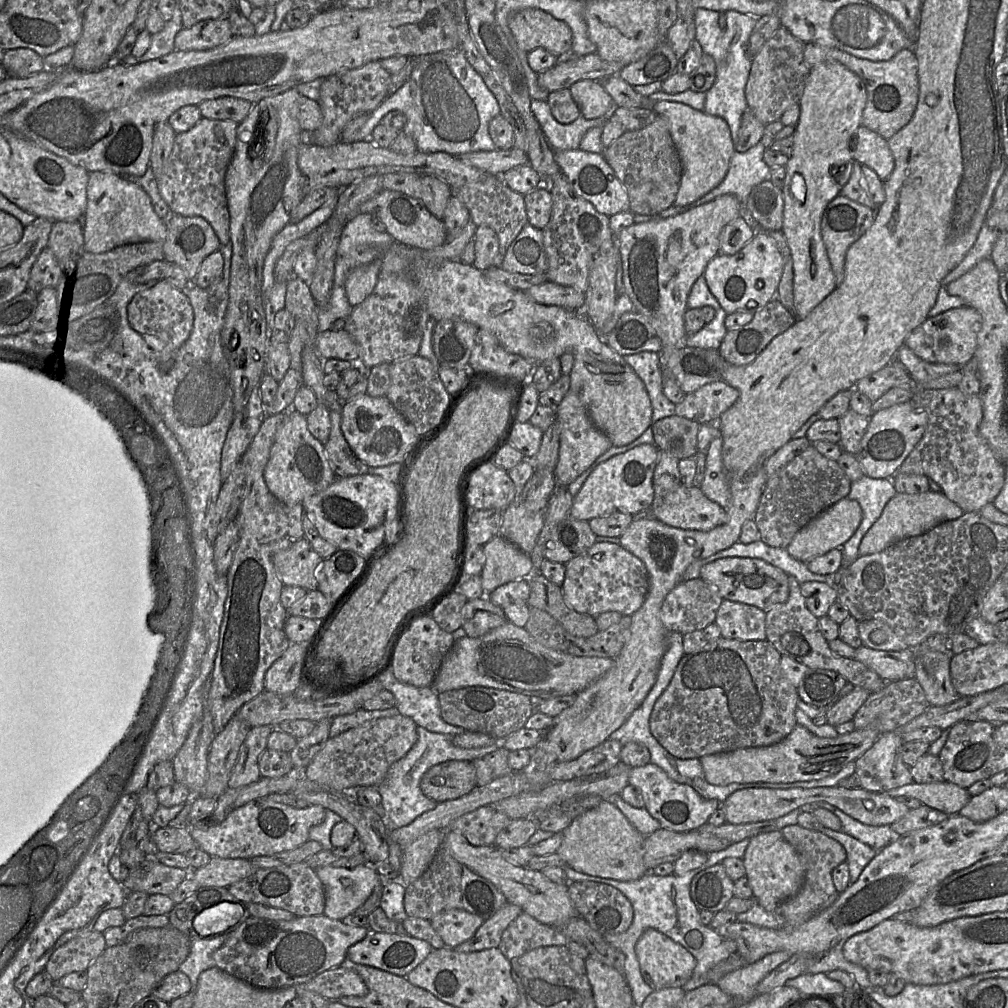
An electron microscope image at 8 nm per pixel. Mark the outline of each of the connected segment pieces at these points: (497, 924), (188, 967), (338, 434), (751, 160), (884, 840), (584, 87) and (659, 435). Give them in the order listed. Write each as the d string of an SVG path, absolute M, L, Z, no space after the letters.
M506 903L479 927L472 938L461 943L454 950L460 953L470 953L498 948L505 929L522 913L520 907Z
M226 934L210 937L191 937L190 952L186 960L180 965L179 971L186 974L191 982L191 991L196 991L199 975L215 966L213 953L223 945Z
M341 406L330 411L331 430L325 443L325 453L336 477L362 475L369 467L356 457L346 441L341 429Z
M758 142L746 152L735 151L731 157L727 175L720 185L691 204L660 212L659 218L676 216L725 194L734 195L744 205L753 187L770 179L771 168L763 159L765 150L766 147Z
M827 802L805 805L802 807L802 811L812 813L812 810L817 807L834 813L842 823L841 831L869 845L876 851L880 851L901 837L890 825L870 826L863 824Z
M580 80L572 84L569 90L581 115L587 119L610 116L617 108L600 81Z
M676 414L662 418L651 426L655 445L679 460L695 458L700 425Z

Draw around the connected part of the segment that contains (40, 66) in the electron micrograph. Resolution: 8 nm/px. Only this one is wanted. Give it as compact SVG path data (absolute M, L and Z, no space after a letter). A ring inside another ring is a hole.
M29 48L6 50L1 62L8 76L26 78L45 69L44 59Z

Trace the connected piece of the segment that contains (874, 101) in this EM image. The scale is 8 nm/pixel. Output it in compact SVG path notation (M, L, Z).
M804 43L803 54L810 68L822 62L838 62L861 78L867 92L867 103L862 114L861 125L884 139L891 138L912 119L919 94L918 62L913 48L902 49L886 61L858 58L839 49L816 43Z

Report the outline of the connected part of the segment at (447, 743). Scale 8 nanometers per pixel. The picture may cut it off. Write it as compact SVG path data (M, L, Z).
M421 726L417 727L417 734L417 742L403 758L390 766L385 779L377 787L386 817L396 827L406 826L424 812L436 807L437 802L425 796L420 789L421 778L430 767L448 760L484 759L486 755L501 746L501 744L493 744L480 748L461 748L453 744L453 735L431 732Z

